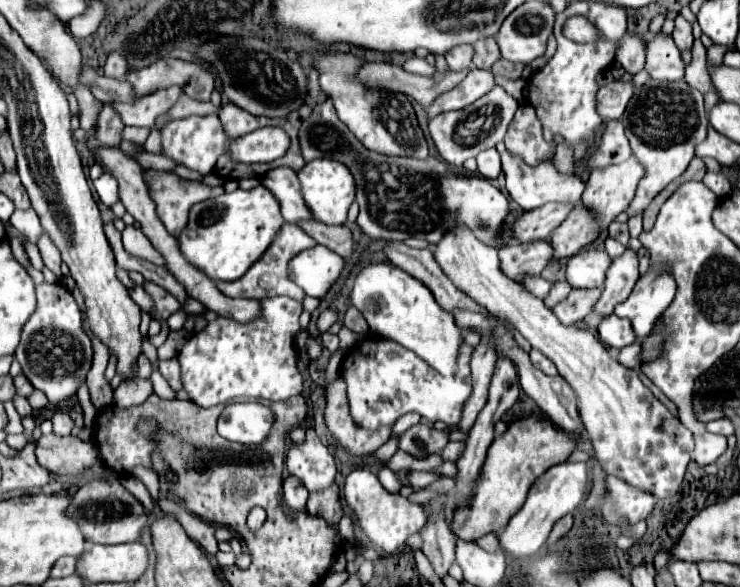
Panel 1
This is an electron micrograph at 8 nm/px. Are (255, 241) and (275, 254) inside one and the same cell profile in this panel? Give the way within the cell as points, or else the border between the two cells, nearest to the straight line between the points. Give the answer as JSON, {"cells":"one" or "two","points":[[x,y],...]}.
{"cells":"two","points":[[216,282],[232,282],[243,277],[246,271],[256,261],[260,260],[260,257],[272,244],[272,241],[285,222]]}

